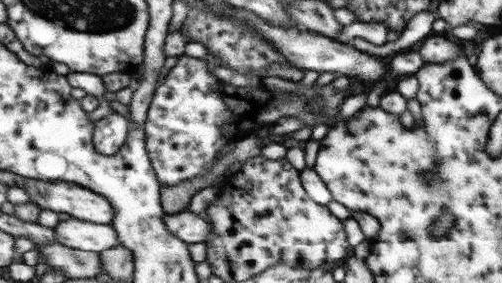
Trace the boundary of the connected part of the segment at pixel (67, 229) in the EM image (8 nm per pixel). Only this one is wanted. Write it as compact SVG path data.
M72 217L55 228L58 241L75 249L102 253L122 245L119 232L113 224L93 223Z

